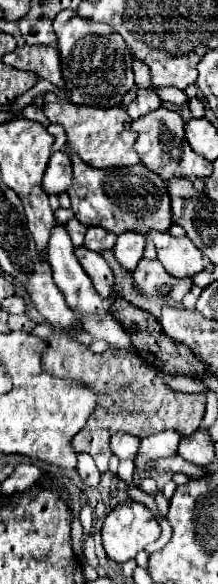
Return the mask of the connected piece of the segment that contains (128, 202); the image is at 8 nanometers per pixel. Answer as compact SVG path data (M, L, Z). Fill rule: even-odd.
M71 154L73 162L73 184L67 190L71 196L71 210L75 218L85 226L101 226L109 232L149 232L149 230L167 230L171 226L171 206L165 182L157 174L145 170L145 166L135 164L129 168L113 170L93 170L85 166L81 158Z

